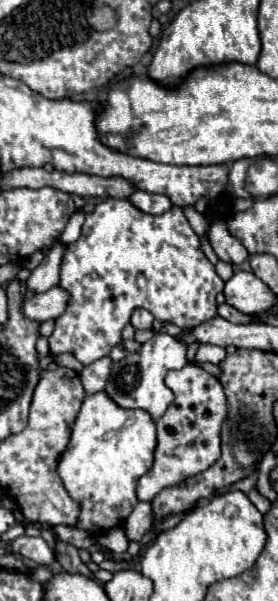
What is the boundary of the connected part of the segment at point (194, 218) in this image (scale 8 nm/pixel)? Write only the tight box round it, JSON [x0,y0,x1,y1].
[183,208,209,236]

